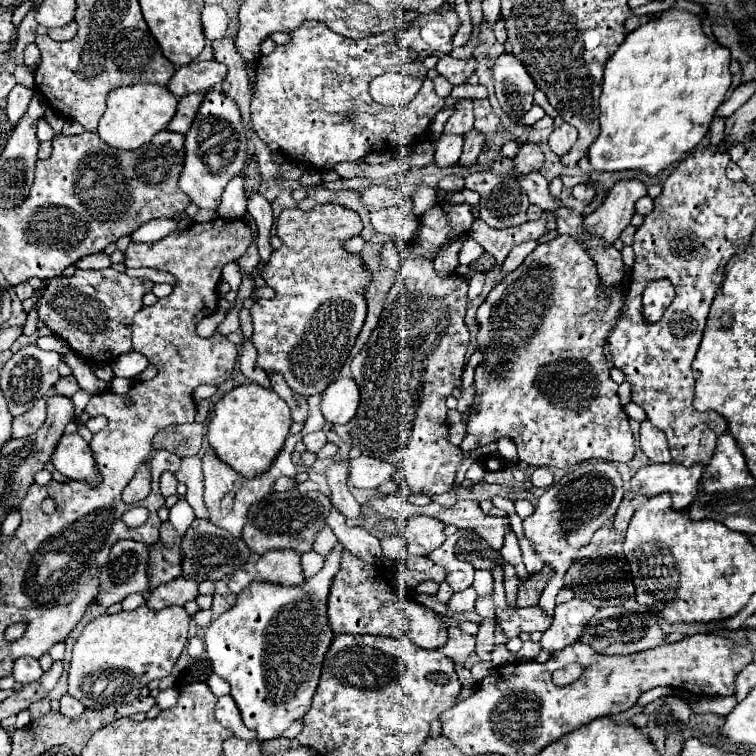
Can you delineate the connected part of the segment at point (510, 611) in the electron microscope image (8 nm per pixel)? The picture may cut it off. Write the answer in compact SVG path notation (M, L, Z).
M499 566L493 568L493 580L495 580L495 592L493 592L495 620L507 638L515 638L523 632L531 634L535 630L545 632L551 626L551 618L547 618L539 606L513 608L507 602L505 588L503 588L503 568L499 568Z

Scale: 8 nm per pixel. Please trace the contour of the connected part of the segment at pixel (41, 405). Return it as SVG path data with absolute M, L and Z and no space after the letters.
M41 398L41 400L37 400L37 404L29 412L13 418L11 438L25 438L25 436L37 432L37 428L43 422L45 422L45 400Z

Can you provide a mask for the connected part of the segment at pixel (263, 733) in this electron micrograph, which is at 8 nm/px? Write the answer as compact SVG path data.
M337 544L325 558L325 566L319 574L305 580L301 586L289 588L279 584L251 584L237 596L237 604L221 614L215 622L205 628L205 650L213 664L213 672L231 684L231 696L241 710L247 728L257 732L257 742L279 738L295 720L301 720L309 708L315 688L319 684L321 664L325 652L333 640L333 632L327 624L327 594L331 578L339 570L339 556L343 546Z

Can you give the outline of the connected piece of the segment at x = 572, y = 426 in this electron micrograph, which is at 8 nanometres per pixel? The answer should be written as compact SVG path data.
M559 234L557 238L539 244L523 262L521 266L517 266L513 272L509 272L499 284L493 286L493 290L487 294L485 302L477 308L477 322L479 322L479 332L475 336L477 340L477 350L483 352L483 362L477 366L475 370L475 400L469 408L469 420L467 420L467 436L461 442L461 450L473 450L479 444L489 444L489 442L497 442L499 438L511 438L517 446L519 452L519 460L529 464L529 466L547 466L547 468L561 468L567 470L569 466L575 466L579 462L591 460L591 458L601 458L601 460L615 460L615 462L629 462L633 458L633 434L629 428L629 418L619 402L617 396L617 388L619 384L615 384L609 376L609 364L605 360L605 342L613 330L613 326L617 324L621 310L625 304L625 290L623 286L605 286L601 282L601 276L597 272L597 264L591 260L591 254L587 252L585 244L581 244L581 240L577 240L577 236L565 236Z

